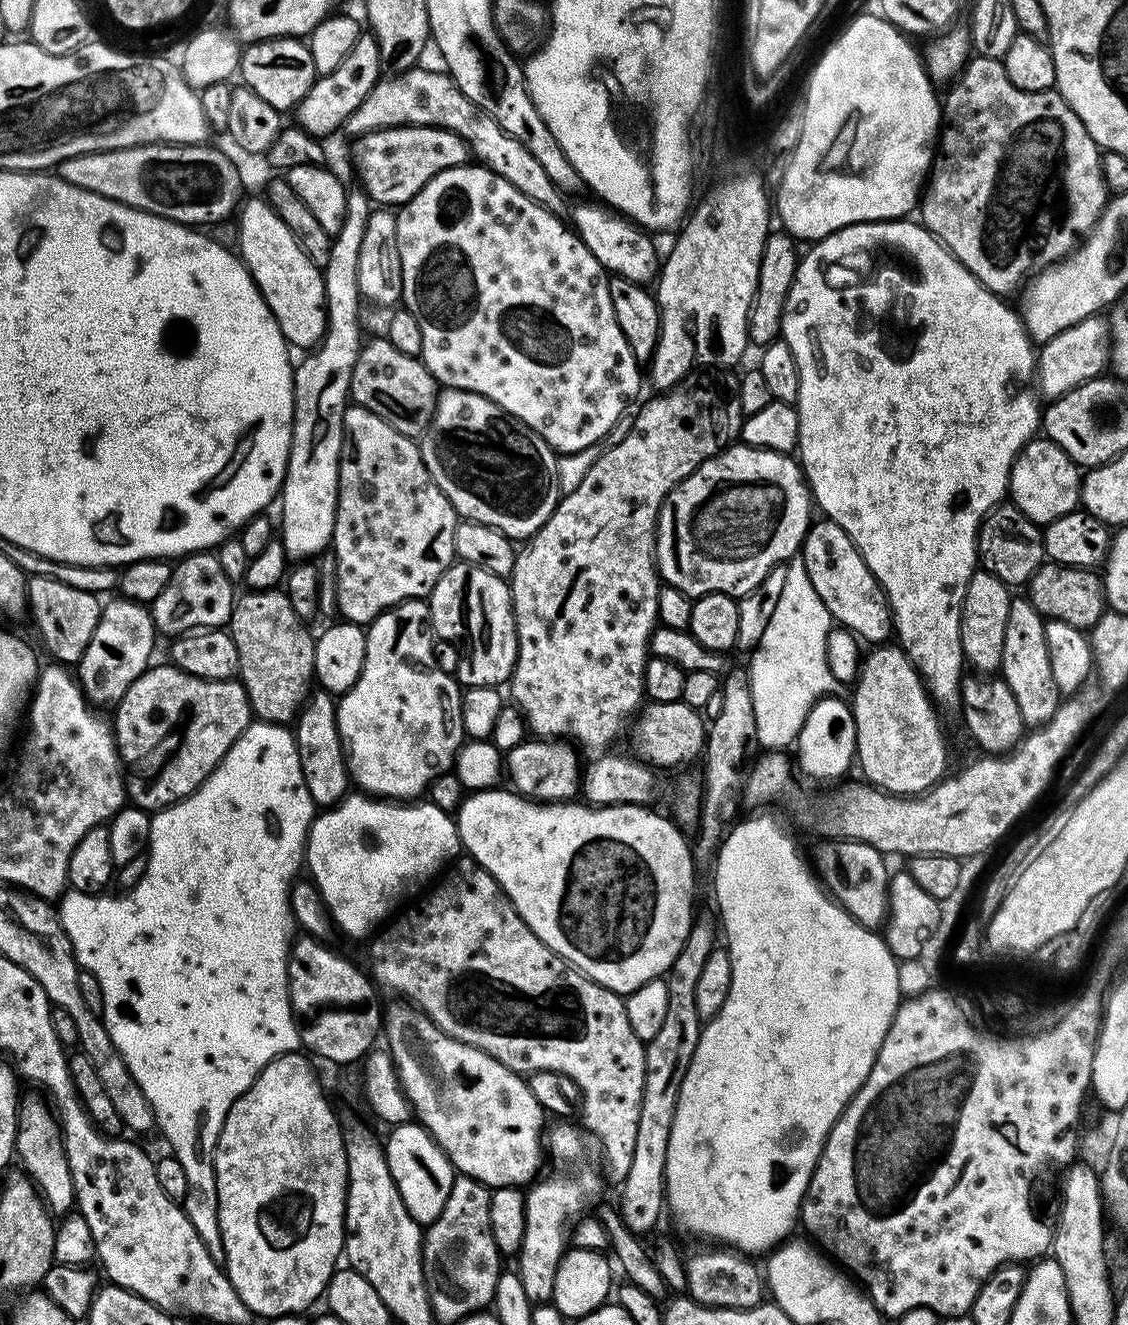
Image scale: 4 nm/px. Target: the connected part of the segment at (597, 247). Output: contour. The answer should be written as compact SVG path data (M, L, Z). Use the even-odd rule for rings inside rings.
M580 204L572 212L573 227L581 238L585 246L594 254L599 264L605 268L605 271L610 274L615 274L626 278L628 281L633 281L636 284L649 285L653 283L658 276L660 269L660 254L656 252L656 246L651 238L642 228L635 223L628 221L625 217L616 215L613 211L606 209L603 205L597 204Z

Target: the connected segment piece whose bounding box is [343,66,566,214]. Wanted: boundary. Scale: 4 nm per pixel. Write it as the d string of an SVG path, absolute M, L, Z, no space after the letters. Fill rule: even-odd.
M417 66L406 70L388 74L381 78L366 94L362 106L350 114L350 118L345 122L343 131L349 132L349 137L355 138L363 136L365 132L373 132L379 128L401 128L407 124L426 126L427 128L445 128L454 134L458 134L468 144L468 151L473 157L476 156L481 165L490 169L494 174L506 178L510 186L522 190L526 198L538 202L546 210L560 214L563 213L565 193L554 182L550 182L550 177L546 170L542 170L539 162L518 142L518 138L510 138L486 110L482 110L458 86L448 75L447 71L431 72L425 66Z

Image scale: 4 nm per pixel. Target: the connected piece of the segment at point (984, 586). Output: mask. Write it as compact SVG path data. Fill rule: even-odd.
M977 570L968 583L968 593L964 596L964 609L960 615L960 637L965 661L972 664L977 673L996 674L1001 671L1006 645L1010 640L1010 619L1012 608L1004 597L1006 586L990 573Z

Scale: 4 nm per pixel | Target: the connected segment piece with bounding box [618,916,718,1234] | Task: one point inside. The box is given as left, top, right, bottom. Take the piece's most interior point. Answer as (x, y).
(668, 1055)

